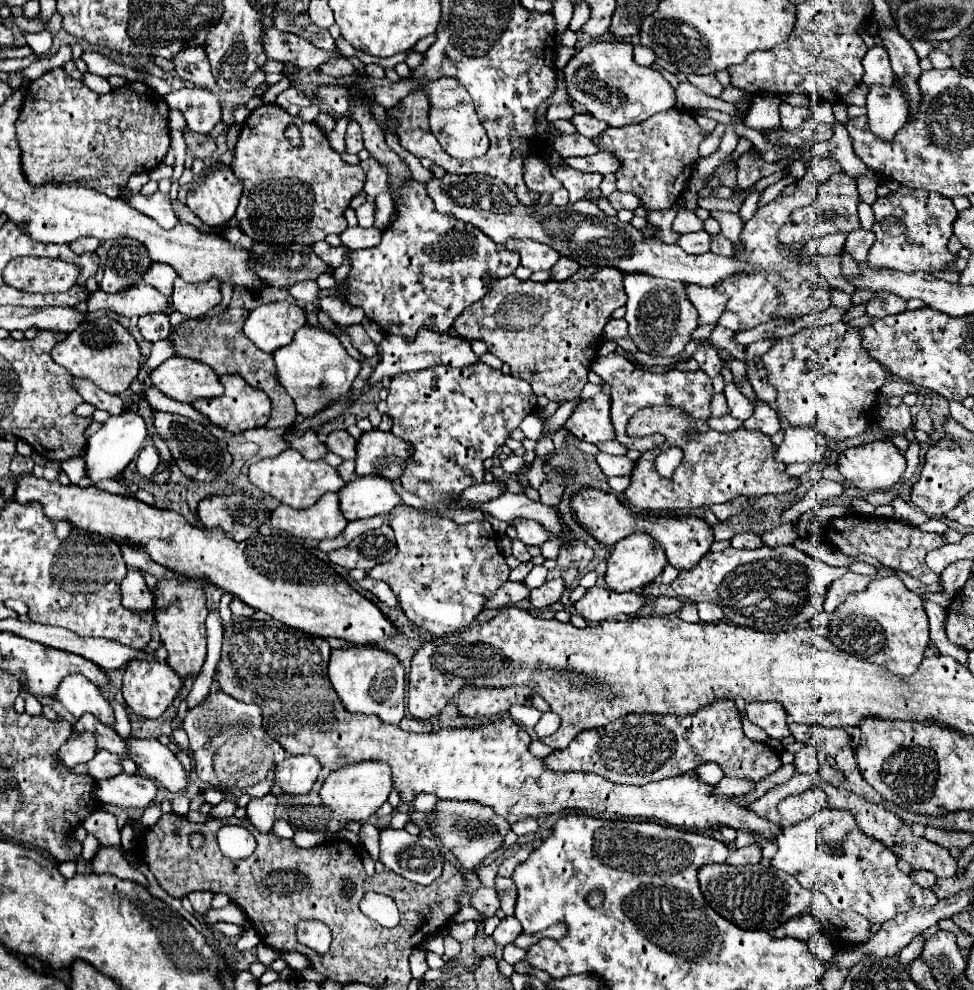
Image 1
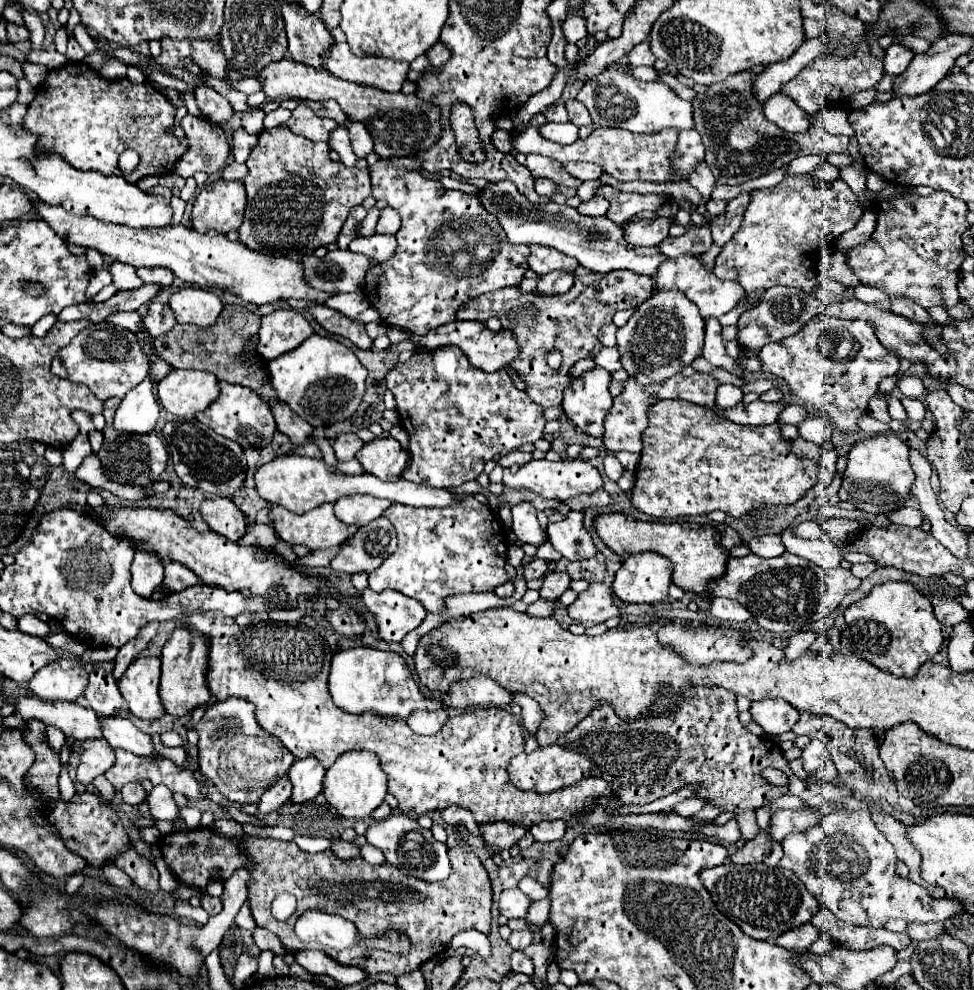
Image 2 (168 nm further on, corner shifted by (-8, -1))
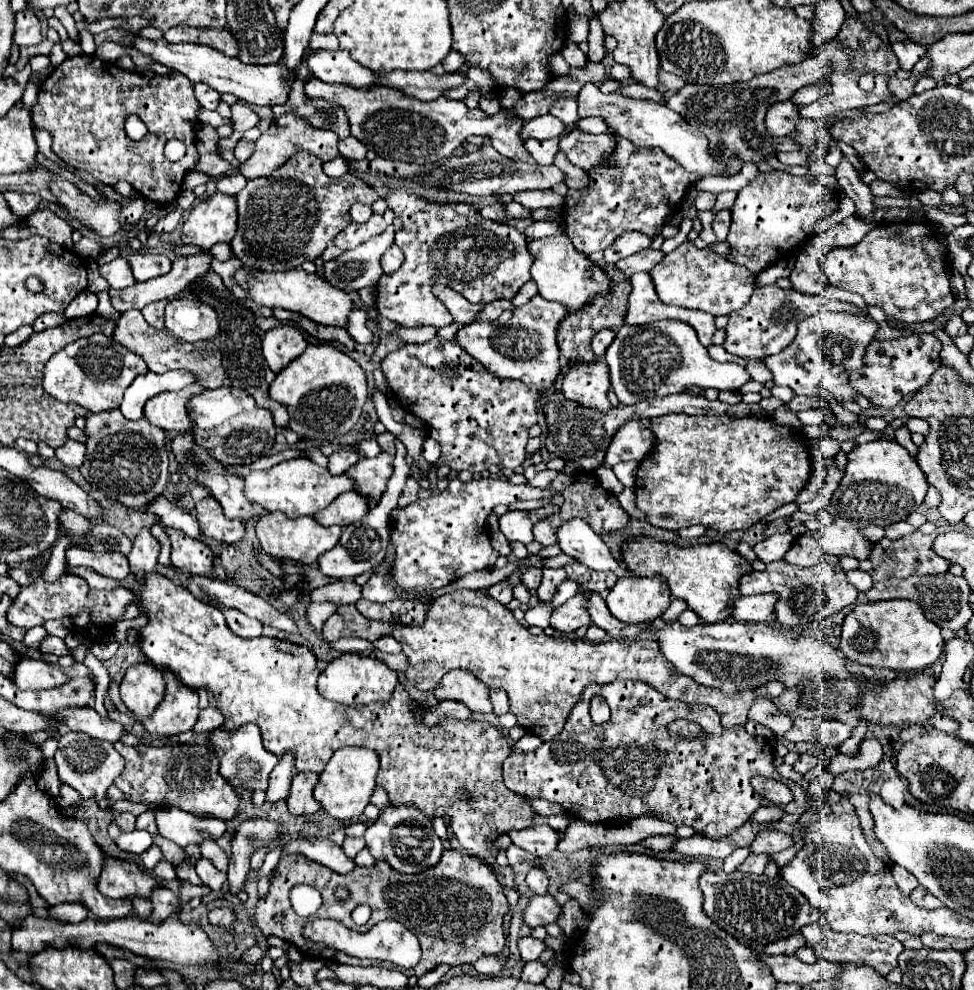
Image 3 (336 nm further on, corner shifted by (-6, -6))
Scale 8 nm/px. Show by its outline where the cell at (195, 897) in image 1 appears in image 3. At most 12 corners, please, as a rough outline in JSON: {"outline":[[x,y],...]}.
{"outline":[[230,908],[210,910],[210,924],[226,928],[234,922]]}

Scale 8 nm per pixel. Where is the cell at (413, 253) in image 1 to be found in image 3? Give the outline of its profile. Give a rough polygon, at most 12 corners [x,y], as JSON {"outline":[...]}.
{"outline":[[384,198],[404,264],[376,310],[404,328],[454,318],[432,294],[512,300],[526,236],[464,202]]}

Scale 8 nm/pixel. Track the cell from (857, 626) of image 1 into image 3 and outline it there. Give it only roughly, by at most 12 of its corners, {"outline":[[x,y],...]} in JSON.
{"outline":[[916,602],[854,606],[840,650],[872,668],[924,670],[940,628]]}

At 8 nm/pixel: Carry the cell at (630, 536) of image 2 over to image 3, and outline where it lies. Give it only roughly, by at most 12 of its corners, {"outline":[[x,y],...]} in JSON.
{"outline":[[720,542],[622,544],[708,624],[730,618],[748,560]]}

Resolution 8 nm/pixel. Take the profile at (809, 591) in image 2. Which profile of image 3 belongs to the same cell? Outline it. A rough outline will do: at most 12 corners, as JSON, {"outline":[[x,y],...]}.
{"outline":[[836,564],[748,572],[742,596],[778,594],[774,618],[808,628],[856,604]]}

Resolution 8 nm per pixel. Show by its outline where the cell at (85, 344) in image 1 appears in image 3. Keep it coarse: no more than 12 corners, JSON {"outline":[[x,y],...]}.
{"outline":[[110,336],[78,338],[44,390],[90,412],[118,408],[146,362]]}

